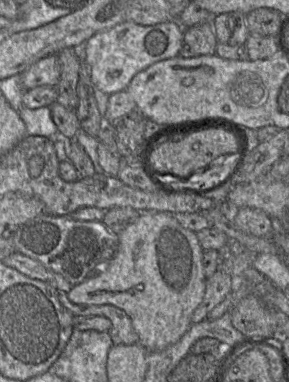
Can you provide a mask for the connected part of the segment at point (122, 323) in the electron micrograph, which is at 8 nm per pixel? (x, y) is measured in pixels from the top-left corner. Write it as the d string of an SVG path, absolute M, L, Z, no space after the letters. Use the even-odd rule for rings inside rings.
M59 292L60 303L75 317L104 316L111 322L108 331L113 345L133 345L139 341L129 316L113 305L77 305L72 303L66 293Z

